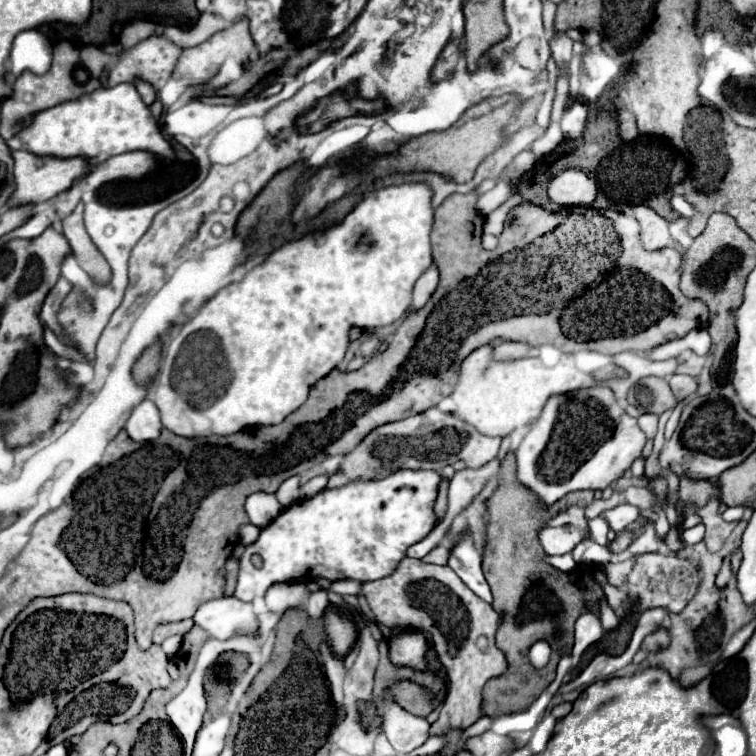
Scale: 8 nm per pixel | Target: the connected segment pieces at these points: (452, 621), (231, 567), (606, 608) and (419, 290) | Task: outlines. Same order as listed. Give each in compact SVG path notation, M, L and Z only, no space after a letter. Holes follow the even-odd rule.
M403 557L391 575L367 581L361 593L367 597L377 623L427 633L433 643L433 659L447 669L451 685L447 685L447 699L441 705L439 721L431 725L431 735L473 725L483 715L483 685L509 669L505 653L495 645L495 633L503 615L477 597L449 565L431 565L413 557ZM479 637L489 639L487 653L477 647Z
M231 557L225 564L225 595L231 595L235 589L235 581L237 581L237 571L239 571L239 561L235 557Z
M605 599L600 601L599 610L600 610L600 621L605 631L611 631L619 625L620 619L611 609L611 607L608 605Z
M433 263L415 283L415 289L413 289L413 303L411 303L411 311L423 307L427 303L427 299L431 297L431 293L435 291L437 287L437 281L439 281L439 269L437 269L437 263Z

